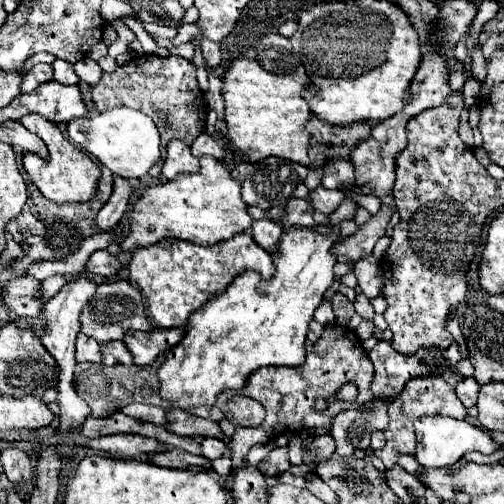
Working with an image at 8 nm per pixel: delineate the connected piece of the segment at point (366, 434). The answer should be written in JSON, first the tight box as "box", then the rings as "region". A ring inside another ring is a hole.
{"box":[331,399,387,457],"region":[[[373,399],[365,407],[355,411],[341,411],[331,427],[331,437],[335,439],[335,457],[353,457],[359,449],[369,449],[371,431],[381,431],[387,427],[387,403],[383,399]]]}

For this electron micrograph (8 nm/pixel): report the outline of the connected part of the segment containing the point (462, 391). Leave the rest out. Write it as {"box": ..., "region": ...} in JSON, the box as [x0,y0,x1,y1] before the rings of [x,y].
{"box":[455,377,479,407],"region":[[[465,377],[465,381],[461,381],[461,383],[457,385],[455,393],[459,395],[459,399],[463,401],[465,407],[473,407],[473,405],[477,405],[479,383],[475,383],[475,377]]]}

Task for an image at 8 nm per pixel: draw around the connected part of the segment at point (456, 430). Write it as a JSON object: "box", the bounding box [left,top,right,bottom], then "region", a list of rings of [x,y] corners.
{"box":[415,417,501,467],"region":[[[421,417],[415,421],[415,433],[417,433],[417,453],[415,459],[423,467],[447,467],[457,463],[465,453],[479,451],[479,453],[495,453],[501,449],[501,445],[493,439],[491,431],[479,429],[467,421],[459,421],[453,417]]]}

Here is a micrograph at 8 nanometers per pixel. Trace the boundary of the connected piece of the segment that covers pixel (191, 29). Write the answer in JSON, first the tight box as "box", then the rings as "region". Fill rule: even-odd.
{"box":[153,24,204,49],"region":[[[184,24],[178,29],[178,33],[173,39],[153,38],[159,47],[171,49],[181,44],[192,41],[193,39],[203,39],[204,35],[196,24]]]}

